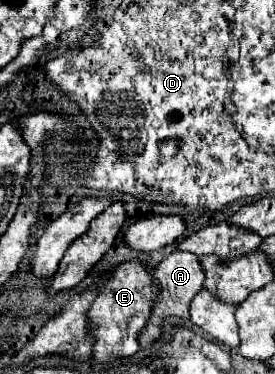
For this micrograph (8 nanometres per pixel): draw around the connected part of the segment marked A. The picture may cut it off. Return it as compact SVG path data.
M173 251L169 257L165 257L159 267L153 273L153 283L159 283L159 301L155 303L155 309L151 309L151 317L147 319L147 327L143 329L143 333L139 333L139 345L145 349L149 347L153 341L157 341L161 337L161 325L167 317L181 317L181 319L189 319L189 305L191 299L195 297L195 293L201 291L203 285L203 269L199 265L199 257L191 255L191 253L183 253L183 251Z

